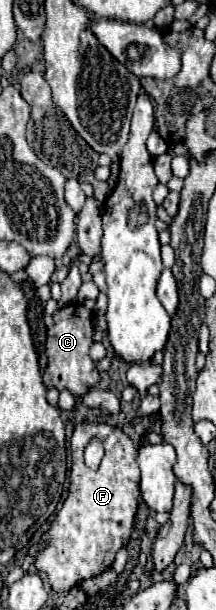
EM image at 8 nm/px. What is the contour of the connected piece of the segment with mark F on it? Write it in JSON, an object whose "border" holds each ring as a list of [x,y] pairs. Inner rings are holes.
{"border":[[[78,422],[72,434],[72,470],[68,498],[56,516],[56,522],[44,534],[52,544],[36,558],[34,566],[38,572],[46,574],[50,588],[58,594],[68,592],[78,582],[94,578],[110,568],[116,552],[128,542],[132,534],[140,470],[136,466],[136,448],[122,430],[110,424]],[[90,438],[100,438],[104,444],[104,458],[98,470],[86,468],[82,460],[82,450]]]}

